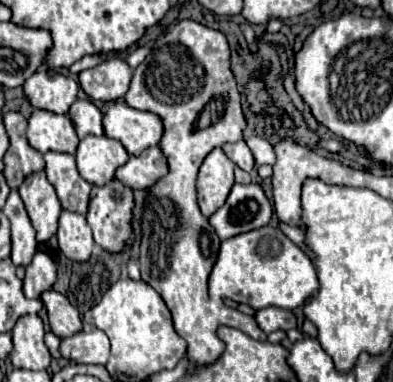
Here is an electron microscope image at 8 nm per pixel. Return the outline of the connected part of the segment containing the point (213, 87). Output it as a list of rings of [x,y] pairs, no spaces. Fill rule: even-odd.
[[[181,20],[153,44],[151,54],[135,68],[125,94],[131,108],[157,114],[165,128],[159,146],[167,156],[169,174],[155,182],[145,198],[139,262],[141,278],[161,294],[173,314],[177,334],[187,340],[191,366],[211,364],[221,356],[223,342],[215,334],[219,324],[241,324],[237,326],[241,332],[261,342],[267,340],[253,316],[225,306],[223,300],[211,300],[207,294],[207,278],[221,240],[197,206],[197,170],[213,148],[241,140],[245,130],[241,96],[229,70],[229,58],[229,44],[219,30]]]

